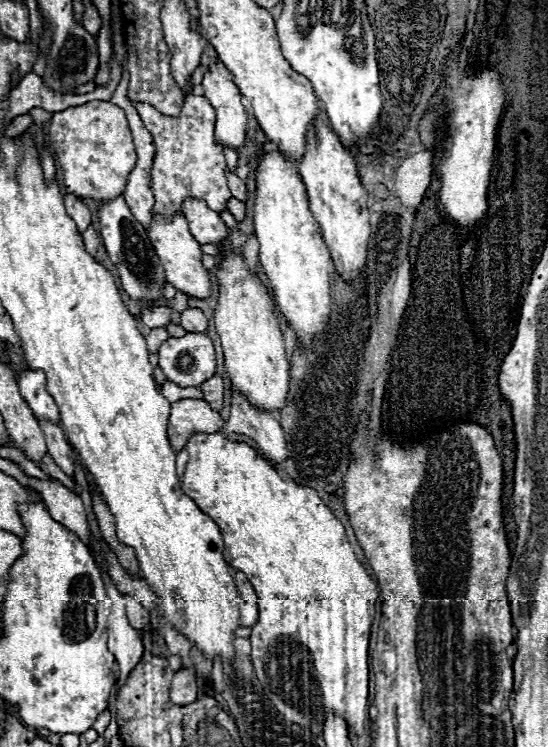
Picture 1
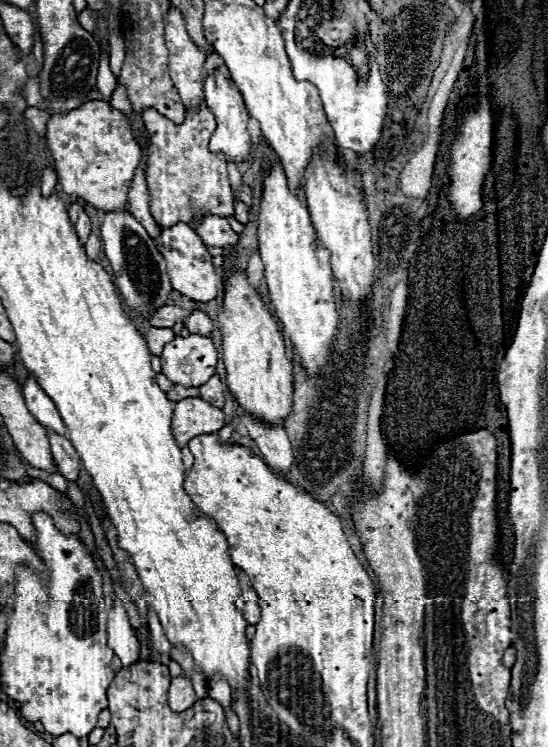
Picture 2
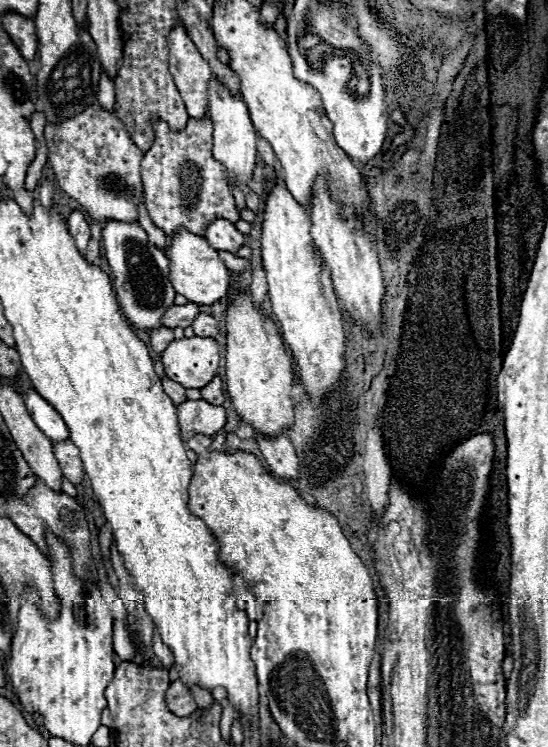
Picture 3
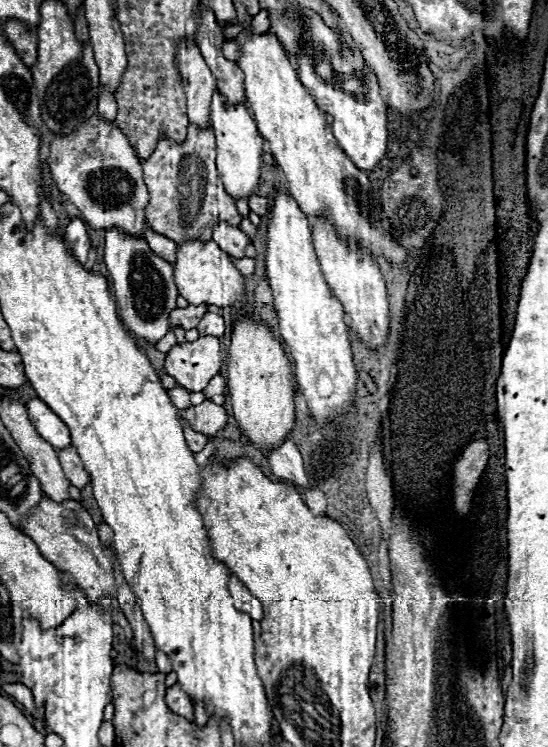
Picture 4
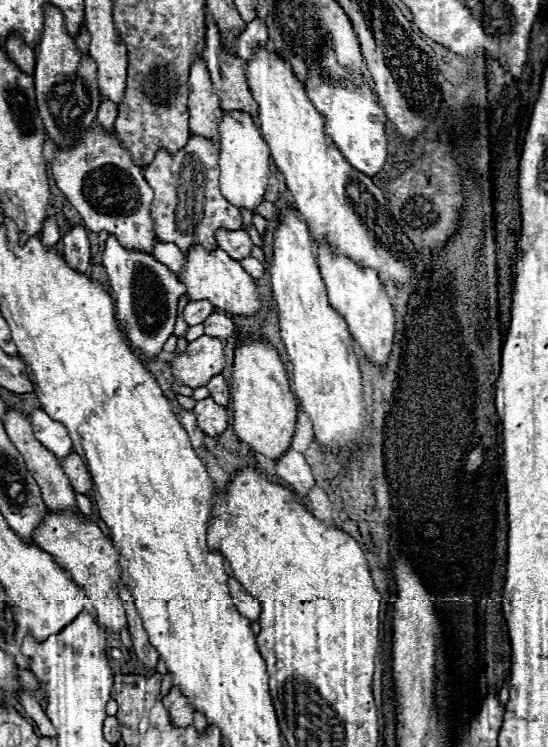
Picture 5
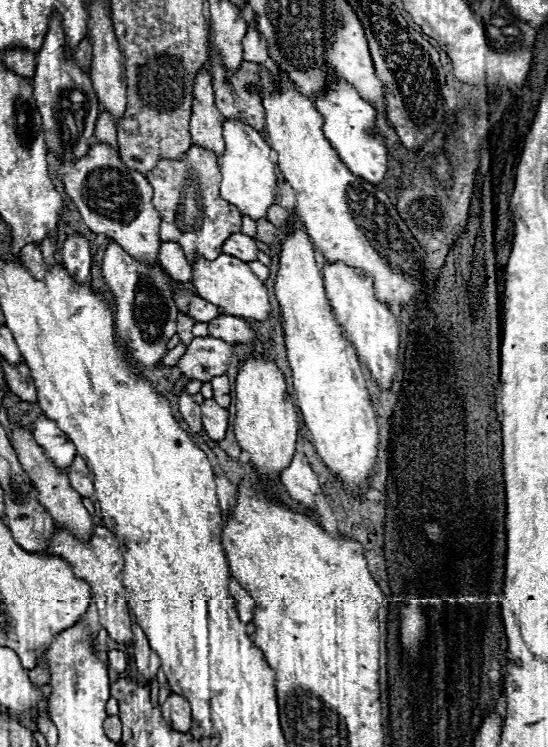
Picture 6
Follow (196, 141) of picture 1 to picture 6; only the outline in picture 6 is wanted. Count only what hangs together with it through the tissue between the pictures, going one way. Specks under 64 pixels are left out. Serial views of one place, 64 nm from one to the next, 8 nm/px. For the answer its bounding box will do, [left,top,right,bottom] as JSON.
[148,146,242,264]

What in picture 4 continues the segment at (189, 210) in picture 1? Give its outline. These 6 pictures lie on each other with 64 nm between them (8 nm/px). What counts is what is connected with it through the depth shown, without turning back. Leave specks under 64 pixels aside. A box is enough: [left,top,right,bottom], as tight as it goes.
[212,222,250,258]

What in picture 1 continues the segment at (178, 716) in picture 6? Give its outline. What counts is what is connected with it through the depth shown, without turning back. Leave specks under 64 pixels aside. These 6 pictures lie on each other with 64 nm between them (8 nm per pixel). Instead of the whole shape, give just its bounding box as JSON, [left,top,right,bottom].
[170,668,198,706]

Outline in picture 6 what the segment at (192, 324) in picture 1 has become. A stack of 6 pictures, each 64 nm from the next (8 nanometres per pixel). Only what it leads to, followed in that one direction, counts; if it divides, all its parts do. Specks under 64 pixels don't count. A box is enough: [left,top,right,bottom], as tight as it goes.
[208,314,258,344]

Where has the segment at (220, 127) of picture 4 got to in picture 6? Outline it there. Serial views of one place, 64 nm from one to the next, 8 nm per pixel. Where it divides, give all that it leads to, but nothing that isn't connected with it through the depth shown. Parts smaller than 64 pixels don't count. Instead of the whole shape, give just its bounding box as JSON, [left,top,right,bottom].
[220,122,276,222]

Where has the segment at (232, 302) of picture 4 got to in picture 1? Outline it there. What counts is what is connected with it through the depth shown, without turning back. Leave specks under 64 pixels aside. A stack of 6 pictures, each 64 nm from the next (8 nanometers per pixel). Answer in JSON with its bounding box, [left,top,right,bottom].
[148,214,212,300]

